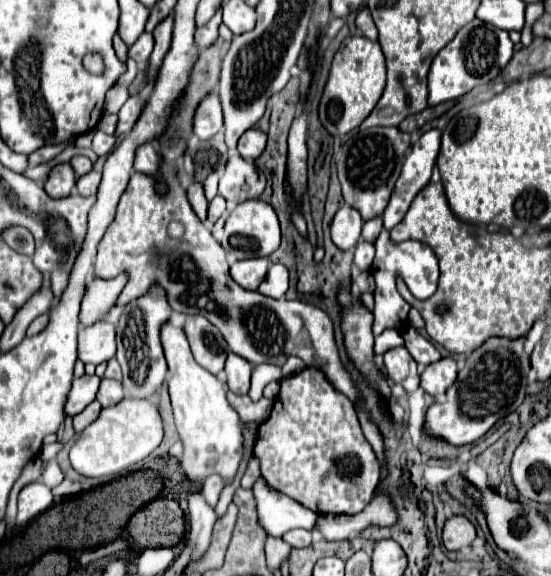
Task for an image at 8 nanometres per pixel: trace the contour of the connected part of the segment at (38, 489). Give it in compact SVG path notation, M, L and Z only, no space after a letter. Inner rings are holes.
M40 481L28 483L18 495L18 517L16 517L16 523L18 525L26 525L36 515L46 511L50 505L52 505L52 491Z

